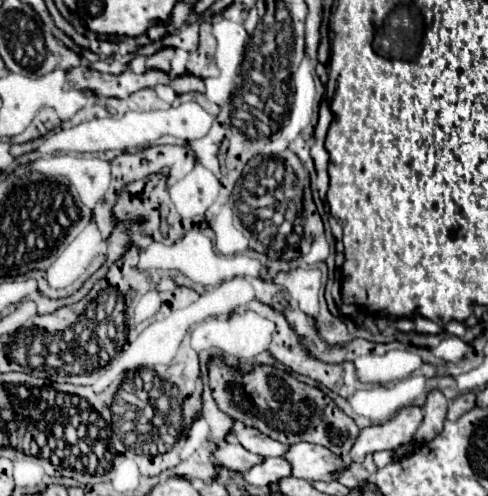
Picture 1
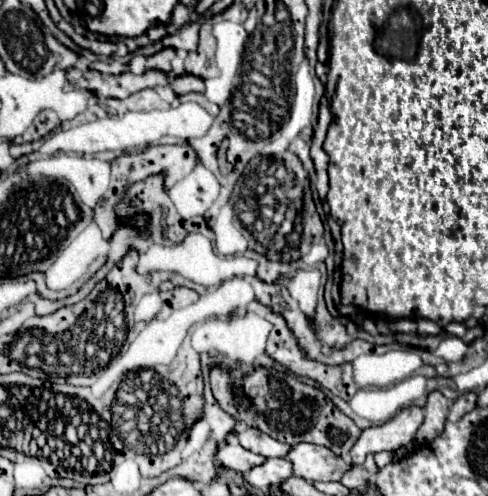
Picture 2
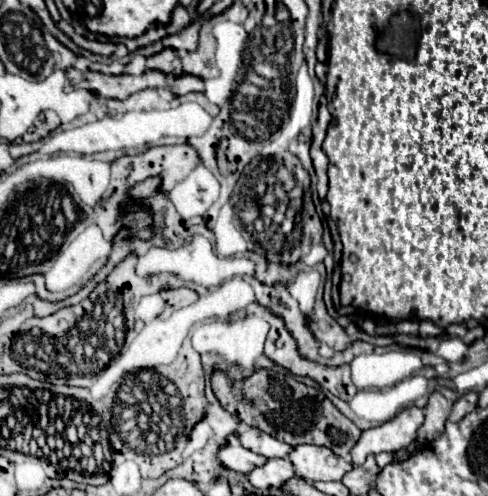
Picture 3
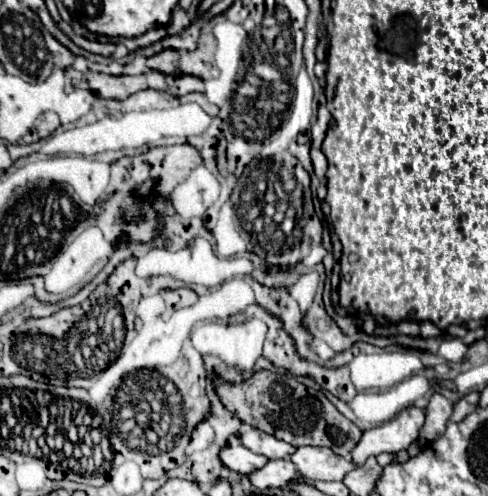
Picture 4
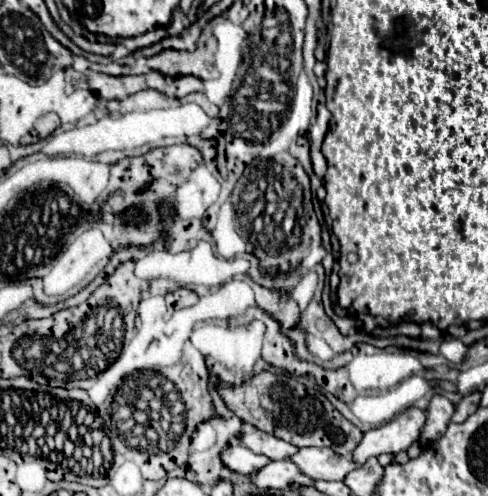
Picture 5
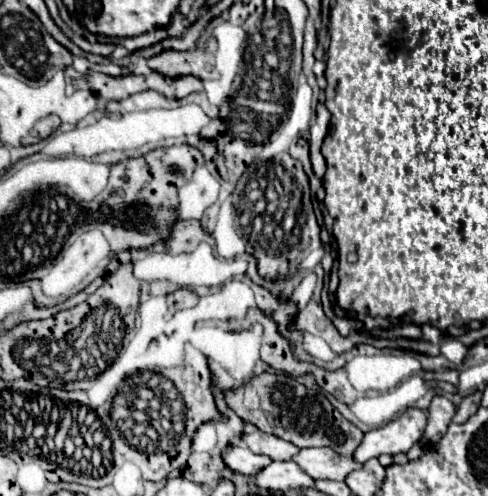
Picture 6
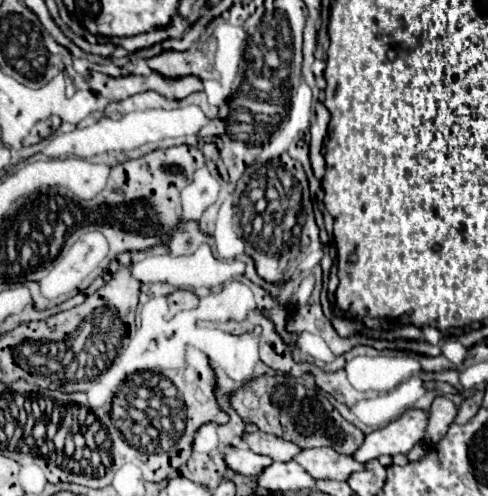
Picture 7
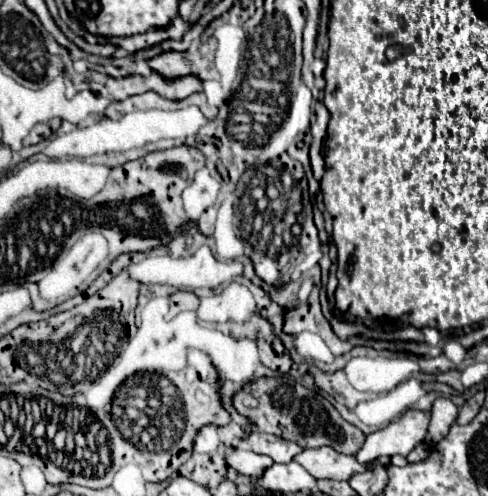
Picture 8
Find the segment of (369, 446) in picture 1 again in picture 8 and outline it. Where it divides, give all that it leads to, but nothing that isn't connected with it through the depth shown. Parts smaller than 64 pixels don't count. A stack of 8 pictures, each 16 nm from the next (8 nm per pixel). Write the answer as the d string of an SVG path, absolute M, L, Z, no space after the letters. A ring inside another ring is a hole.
M408 410L400 420L366 436L364 446L356 454L358 462L372 462L380 456L408 456L426 436L428 416L422 410Z

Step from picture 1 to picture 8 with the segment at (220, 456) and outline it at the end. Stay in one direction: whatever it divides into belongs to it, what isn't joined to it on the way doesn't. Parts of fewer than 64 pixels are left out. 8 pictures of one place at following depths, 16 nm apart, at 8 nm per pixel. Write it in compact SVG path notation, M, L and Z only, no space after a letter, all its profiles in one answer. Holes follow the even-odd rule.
M244 448L230 450L226 456L226 462L230 468L238 470L244 476L252 476L252 478L260 478L264 474L264 470L274 464L274 460L270 456L256 454L252 450L244 450Z

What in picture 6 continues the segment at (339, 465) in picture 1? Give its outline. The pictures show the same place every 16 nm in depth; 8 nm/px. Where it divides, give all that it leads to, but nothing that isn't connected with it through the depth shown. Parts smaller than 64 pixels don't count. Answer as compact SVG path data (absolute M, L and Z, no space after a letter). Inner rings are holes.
M302 448L292 458L314 480L346 480L346 476L362 466L354 458L340 456L332 448Z

